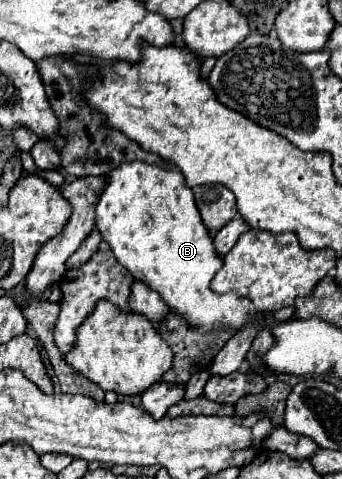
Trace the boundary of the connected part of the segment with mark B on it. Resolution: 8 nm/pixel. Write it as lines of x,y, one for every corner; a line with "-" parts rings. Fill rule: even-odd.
143,161
121,163
107,175
107,185
95,207
95,221
117,261
135,279
149,283
171,311
179,311
191,323
241,329
251,319
265,319
237,293
217,295
209,289
223,261
215,253
213,239
201,223
193,191
185,185
181,171

